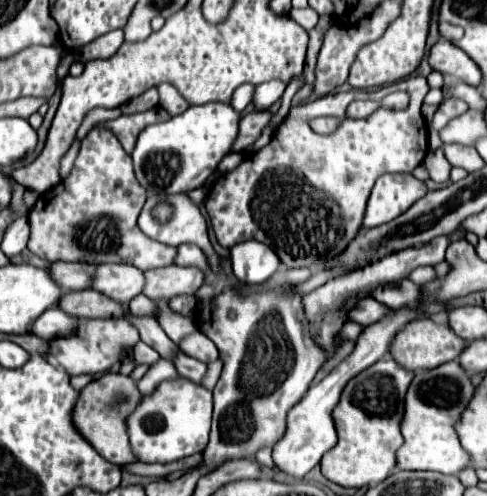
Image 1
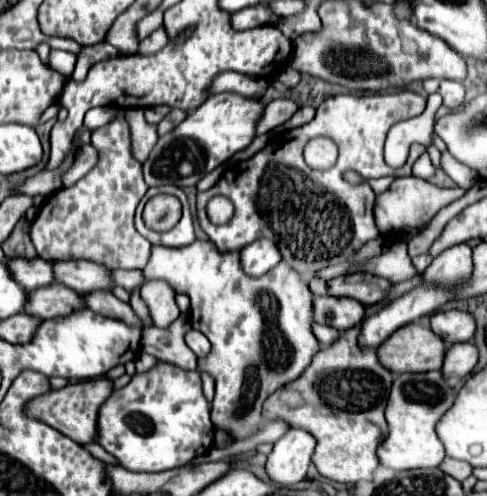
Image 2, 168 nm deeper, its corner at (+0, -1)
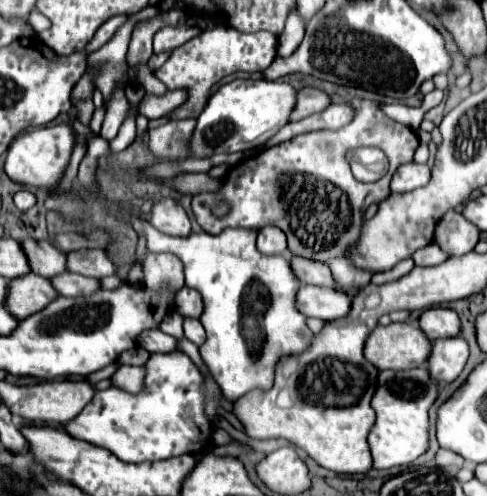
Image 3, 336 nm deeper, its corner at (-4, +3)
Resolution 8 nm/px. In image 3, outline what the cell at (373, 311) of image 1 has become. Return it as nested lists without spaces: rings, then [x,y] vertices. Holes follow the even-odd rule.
[[[300,286],[296,292],[296,308],[304,316],[320,320],[336,320],[348,314],[350,296],[322,286]]]

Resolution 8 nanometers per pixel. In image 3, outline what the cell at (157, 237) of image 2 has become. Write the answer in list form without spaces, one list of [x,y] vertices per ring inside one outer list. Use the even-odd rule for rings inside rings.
[[[170,198],[160,200],[152,208],[152,226],[170,236],[188,236],[190,234],[190,218],[184,208]]]

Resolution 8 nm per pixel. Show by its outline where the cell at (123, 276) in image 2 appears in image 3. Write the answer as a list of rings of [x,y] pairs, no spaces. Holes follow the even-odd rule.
[[[90,248],[90,250],[76,250],[76,252],[68,252],[66,254],[66,264],[68,264],[68,272],[76,272],[82,276],[90,276],[90,278],[104,278],[104,276],[112,276],[116,274],[114,264],[110,262],[110,258],[106,256],[104,250],[100,248]]]

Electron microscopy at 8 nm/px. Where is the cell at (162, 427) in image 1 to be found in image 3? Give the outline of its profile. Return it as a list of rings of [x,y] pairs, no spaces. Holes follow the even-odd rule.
[[[180,350],[168,354],[152,354],[146,362],[146,390],[142,394],[128,394],[120,388],[106,388],[94,394],[92,402],[66,424],[60,424],[72,438],[92,442],[100,448],[110,450],[124,462],[154,462],[166,460],[180,454],[202,454],[212,444],[212,428],[204,416],[204,394],[202,394],[202,374],[194,362]]]

